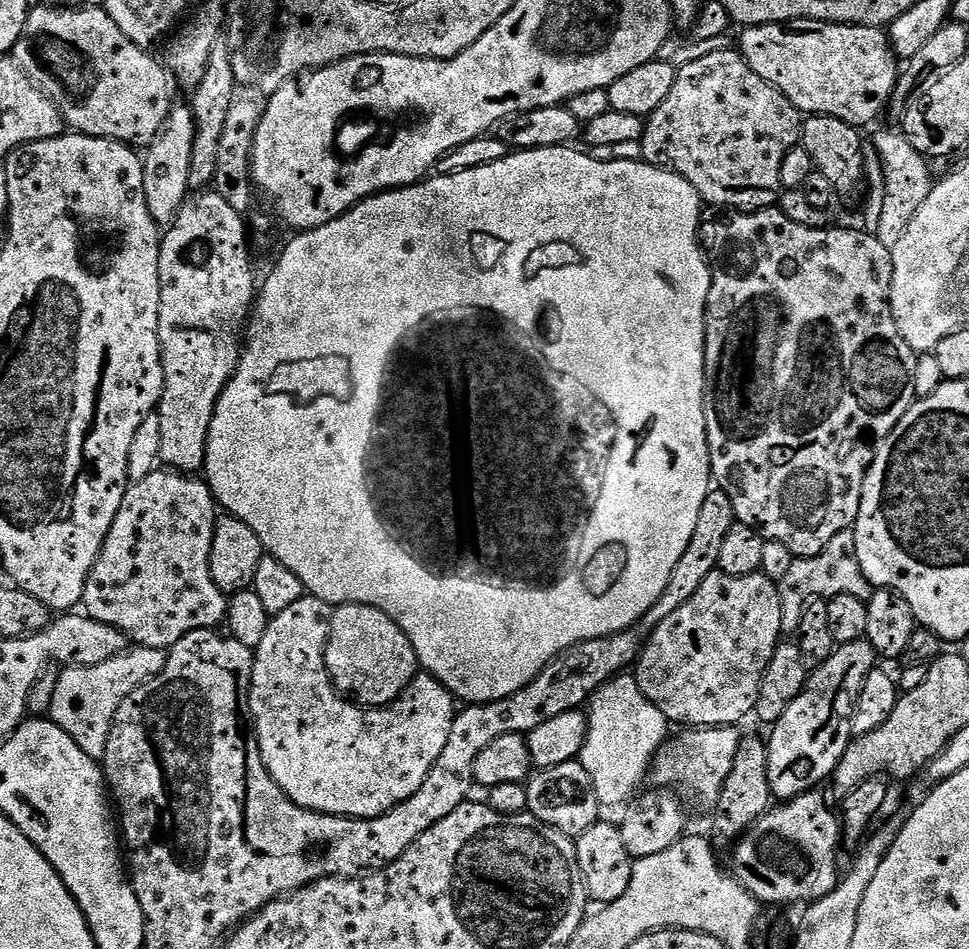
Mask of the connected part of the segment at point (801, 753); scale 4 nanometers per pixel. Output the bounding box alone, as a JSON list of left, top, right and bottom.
[767,639,877,801]

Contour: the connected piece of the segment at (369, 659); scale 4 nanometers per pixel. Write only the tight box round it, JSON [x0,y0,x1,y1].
[326,603,420,708]

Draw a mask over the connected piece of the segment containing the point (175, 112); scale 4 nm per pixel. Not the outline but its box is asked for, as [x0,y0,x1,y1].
[143,107,196,230]

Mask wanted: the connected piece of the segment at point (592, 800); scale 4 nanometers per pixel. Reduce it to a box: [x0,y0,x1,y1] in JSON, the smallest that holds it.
[526,759,602,837]

